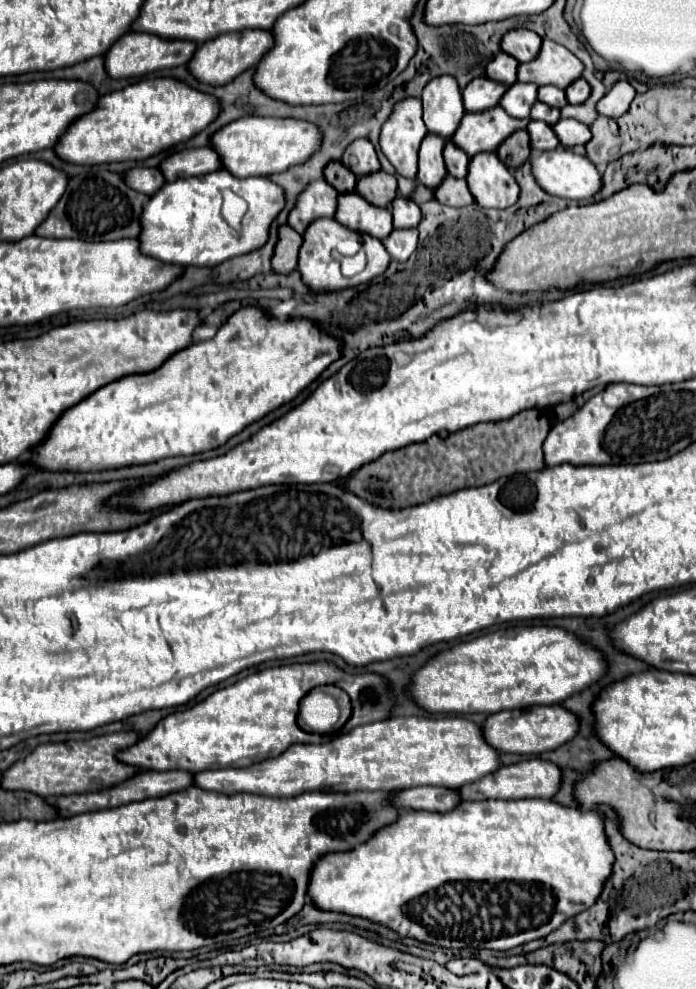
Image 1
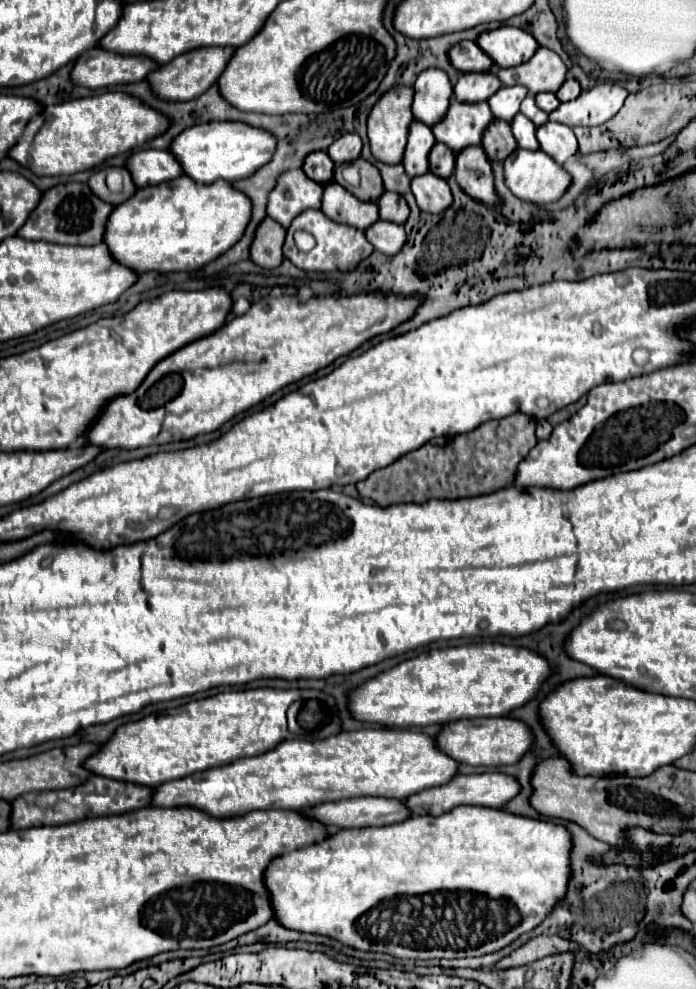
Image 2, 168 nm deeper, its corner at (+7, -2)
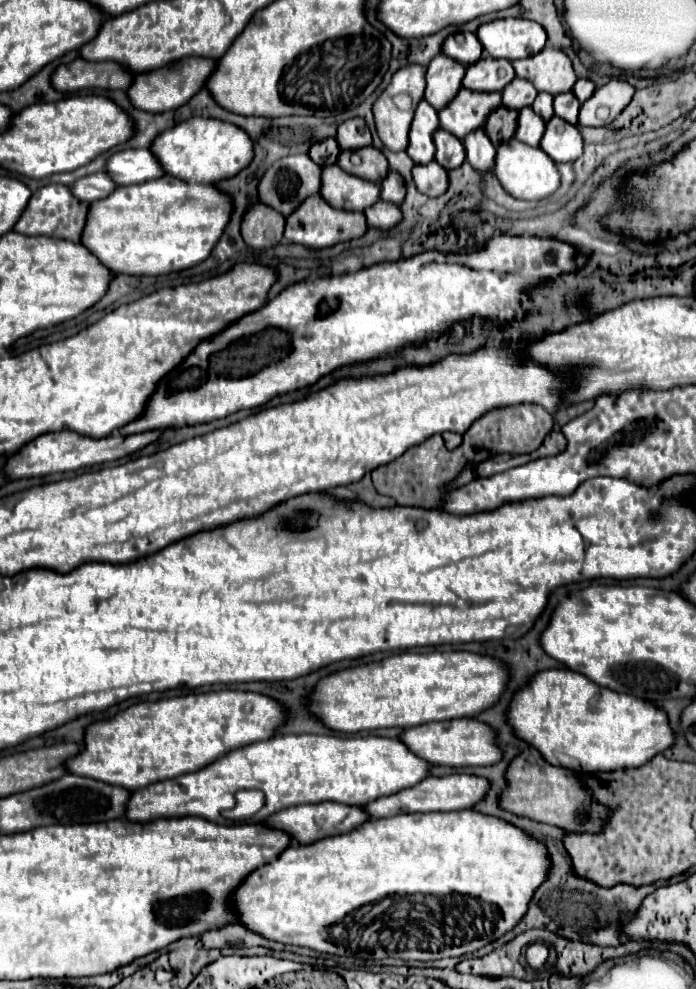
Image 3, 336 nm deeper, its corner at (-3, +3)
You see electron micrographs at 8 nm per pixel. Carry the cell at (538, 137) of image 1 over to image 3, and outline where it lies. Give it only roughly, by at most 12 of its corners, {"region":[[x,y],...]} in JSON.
{"region":[[528,106],[518,112],[516,140],[540,146],[544,120]]}

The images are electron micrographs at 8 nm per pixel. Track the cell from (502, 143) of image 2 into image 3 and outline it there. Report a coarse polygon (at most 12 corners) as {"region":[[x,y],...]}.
{"region":[[498,108],[484,126],[494,146],[500,146],[504,132],[516,132],[518,112]]}

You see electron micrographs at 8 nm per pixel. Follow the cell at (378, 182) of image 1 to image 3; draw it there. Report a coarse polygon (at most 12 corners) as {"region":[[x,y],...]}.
{"region":[[374,146],[360,148],[360,166],[350,152],[336,164],[352,176],[380,184],[388,174],[386,156]]}

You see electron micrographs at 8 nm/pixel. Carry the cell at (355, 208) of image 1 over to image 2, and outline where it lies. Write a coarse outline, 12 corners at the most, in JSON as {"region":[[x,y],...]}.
{"region":[[336,181],[324,185],[320,209],[362,231],[380,219],[376,203],[358,201]]}

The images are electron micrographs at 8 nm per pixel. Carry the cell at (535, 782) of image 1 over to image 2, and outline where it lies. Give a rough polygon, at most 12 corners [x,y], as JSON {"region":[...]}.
{"region":[[504,773],[456,775],[406,797],[412,815],[498,809],[520,791]]}

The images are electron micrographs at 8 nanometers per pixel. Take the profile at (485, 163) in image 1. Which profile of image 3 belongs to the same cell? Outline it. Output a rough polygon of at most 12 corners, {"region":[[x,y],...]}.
{"region":[[484,132],[464,140],[466,160],[478,172],[492,172],[496,146]]}

